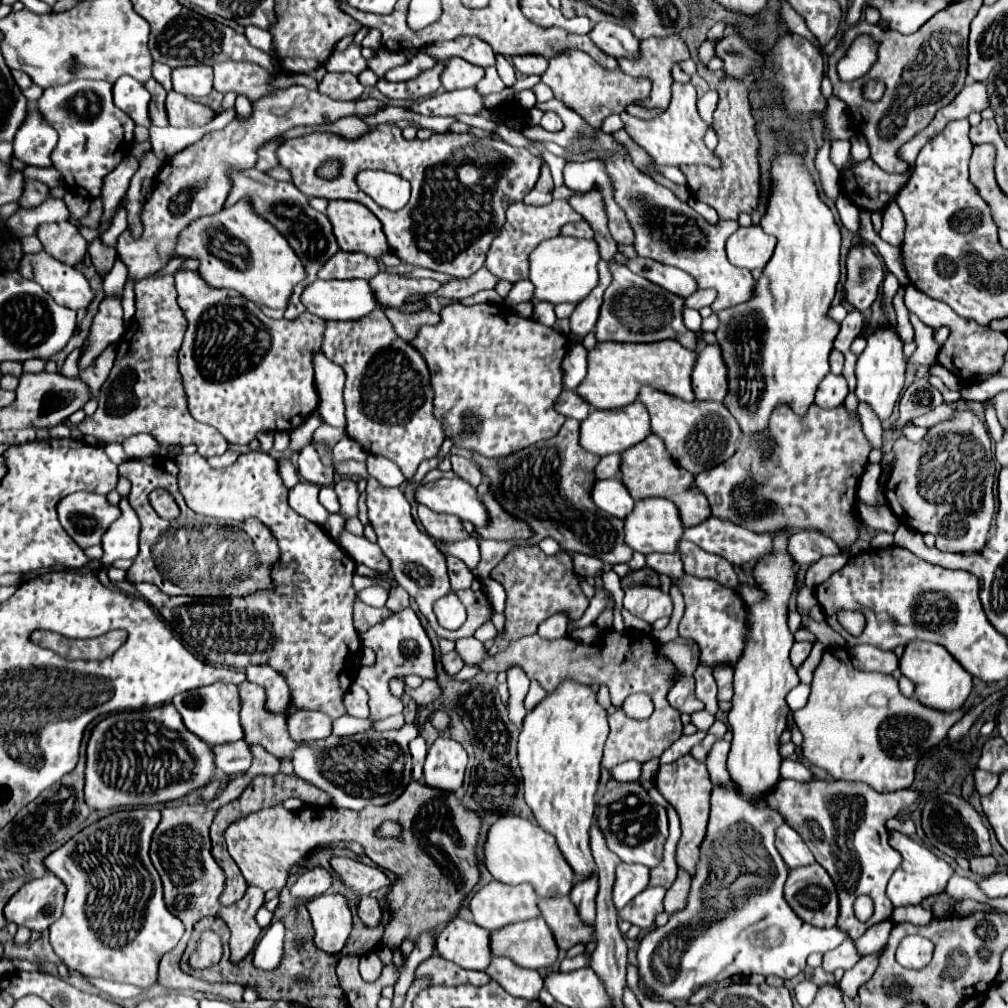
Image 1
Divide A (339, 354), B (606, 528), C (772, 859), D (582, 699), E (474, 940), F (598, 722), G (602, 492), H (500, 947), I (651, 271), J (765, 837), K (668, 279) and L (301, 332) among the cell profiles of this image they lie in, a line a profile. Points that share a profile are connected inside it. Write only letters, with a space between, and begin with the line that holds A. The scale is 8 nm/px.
A
B
C J
D F
E
G
H
I K
L

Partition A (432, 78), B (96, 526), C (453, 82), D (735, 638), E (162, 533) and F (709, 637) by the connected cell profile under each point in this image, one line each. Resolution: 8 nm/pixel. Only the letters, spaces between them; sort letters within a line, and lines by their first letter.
A
B
C
D F
E

